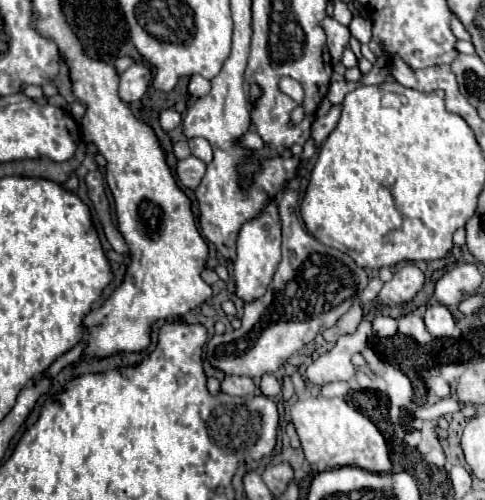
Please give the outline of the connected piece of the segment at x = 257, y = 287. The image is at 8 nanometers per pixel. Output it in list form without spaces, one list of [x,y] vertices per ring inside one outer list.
[[[269,202],[269,206],[261,212],[261,216],[253,218],[251,222],[243,224],[239,238],[237,238],[237,258],[233,266],[235,276],[235,296],[243,302],[257,300],[267,290],[269,282],[273,280],[275,268],[281,260],[281,226],[277,218],[277,204]]]

